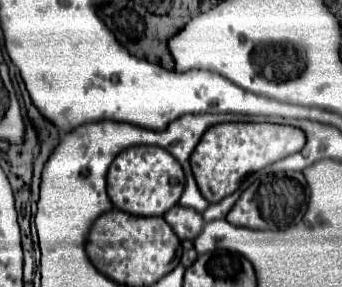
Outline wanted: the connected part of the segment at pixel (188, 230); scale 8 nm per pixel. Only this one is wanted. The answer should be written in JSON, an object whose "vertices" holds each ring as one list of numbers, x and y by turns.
{"vertices":[[183,205,171,207,163,217,165,217,165,221,171,225,171,229,175,231,175,235,181,241,185,241,185,239,193,241,201,233,201,229,205,225,201,213,197,213,195,209,183,207]]}

